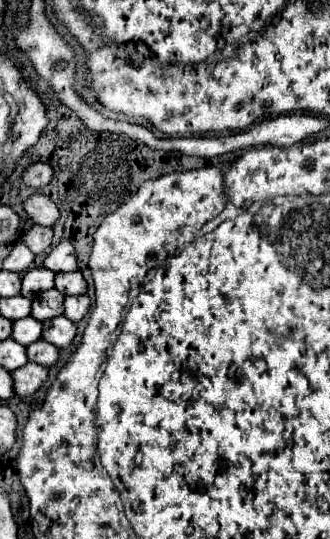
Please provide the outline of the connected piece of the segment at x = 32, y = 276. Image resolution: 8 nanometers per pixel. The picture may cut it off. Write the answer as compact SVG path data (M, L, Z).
M35 267L23 275L21 295L27 299L35 299L39 293L55 287L55 273L45 267Z

